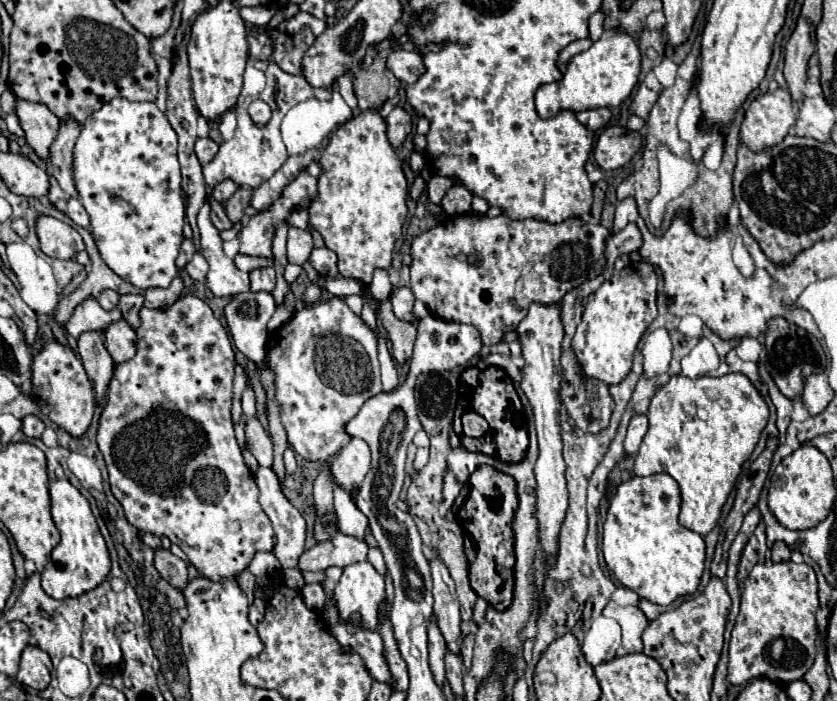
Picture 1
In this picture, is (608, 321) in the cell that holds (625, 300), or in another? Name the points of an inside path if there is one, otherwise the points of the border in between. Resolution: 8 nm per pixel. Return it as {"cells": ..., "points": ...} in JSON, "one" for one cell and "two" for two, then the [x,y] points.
{"cells":"one","points":[[618,314]]}

